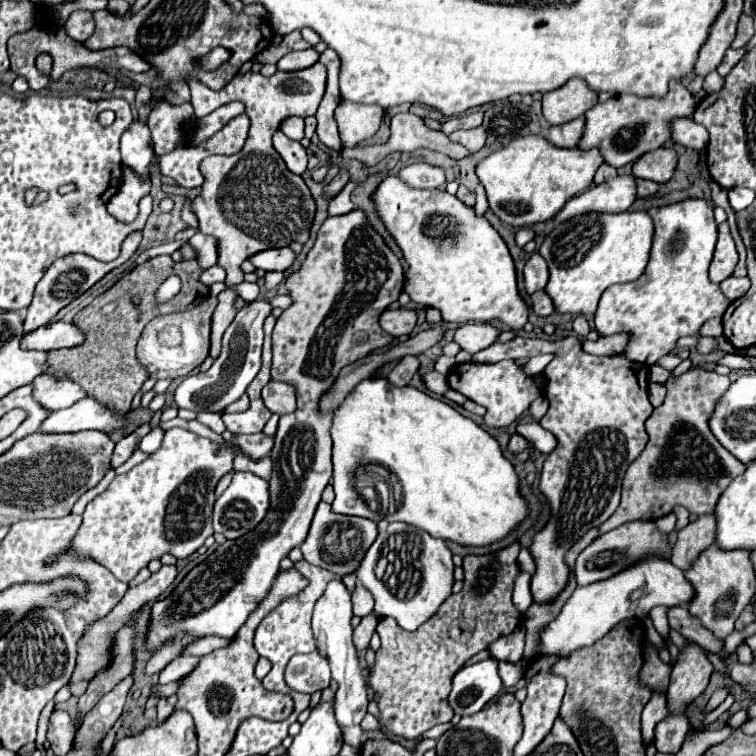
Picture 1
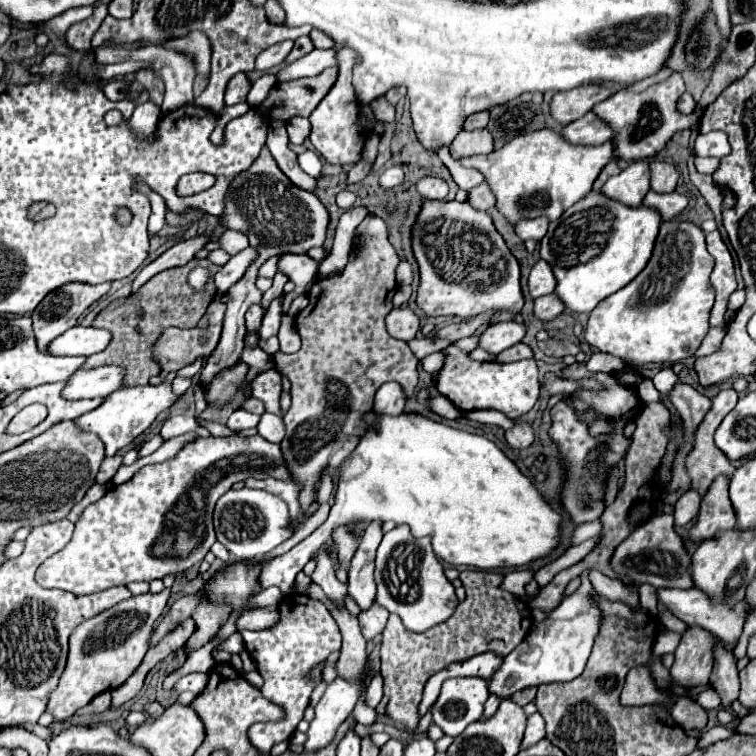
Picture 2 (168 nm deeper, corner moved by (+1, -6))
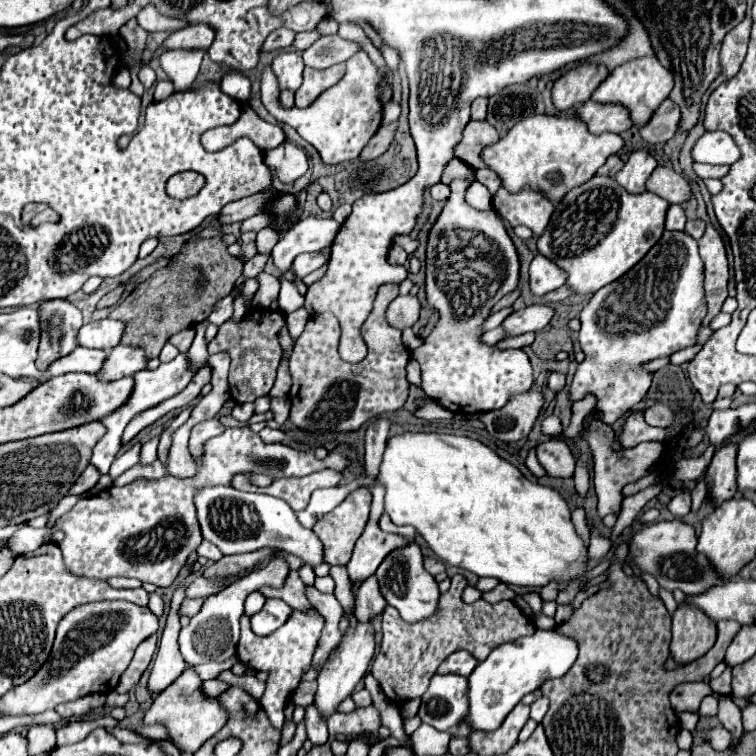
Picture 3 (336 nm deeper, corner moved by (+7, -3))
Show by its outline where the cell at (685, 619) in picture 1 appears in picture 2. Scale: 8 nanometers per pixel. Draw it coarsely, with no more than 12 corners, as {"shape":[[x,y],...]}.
{"shape":[[716,645],[710,685],[724,709],[738,699],[736,659]]}

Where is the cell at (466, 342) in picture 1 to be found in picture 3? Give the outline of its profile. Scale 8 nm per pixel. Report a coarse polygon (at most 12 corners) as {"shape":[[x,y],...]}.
{"shape":[[546,304],[512,312],[502,328],[506,336],[540,332],[554,310]]}

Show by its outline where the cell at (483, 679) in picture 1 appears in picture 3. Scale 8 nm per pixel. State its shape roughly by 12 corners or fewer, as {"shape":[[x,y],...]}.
{"shape":[[434,674],[418,712],[436,730],[468,714],[468,680]]}

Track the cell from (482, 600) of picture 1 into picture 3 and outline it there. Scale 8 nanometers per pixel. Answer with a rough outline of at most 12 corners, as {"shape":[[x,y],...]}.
{"shape":[[452,576],[438,612],[382,614],[372,676],[392,702],[426,692],[456,650],[484,660],[536,630],[516,602],[466,604]]}

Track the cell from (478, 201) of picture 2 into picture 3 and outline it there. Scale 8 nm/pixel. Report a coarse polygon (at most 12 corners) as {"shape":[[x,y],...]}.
{"shape":[[490,168],[476,170],[476,180],[496,194],[498,178]]}

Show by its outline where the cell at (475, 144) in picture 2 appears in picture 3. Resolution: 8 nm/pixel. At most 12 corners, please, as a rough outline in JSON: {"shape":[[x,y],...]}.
{"shape":[[468,122],[454,156],[484,168],[480,152],[496,144],[498,132],[488,122]]}

